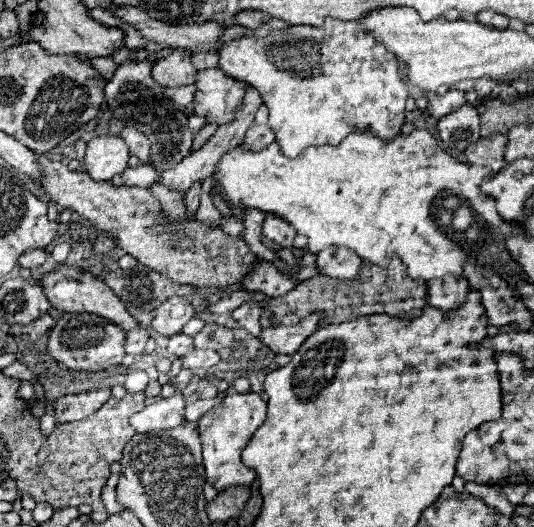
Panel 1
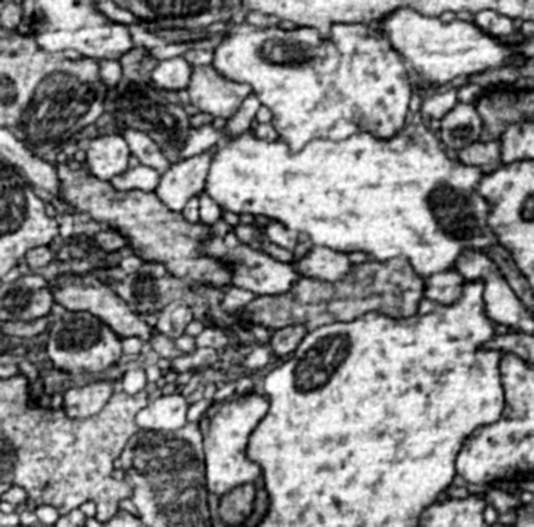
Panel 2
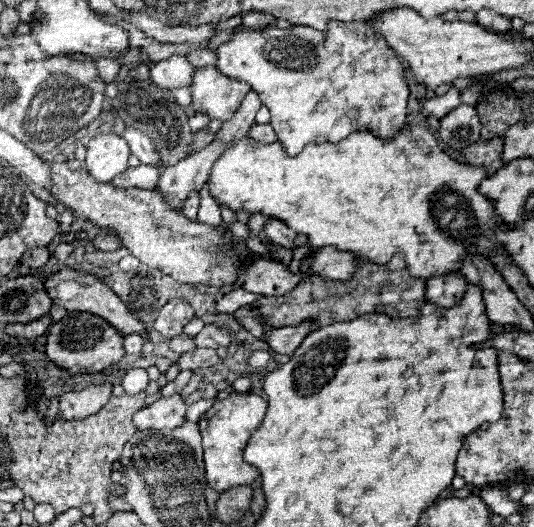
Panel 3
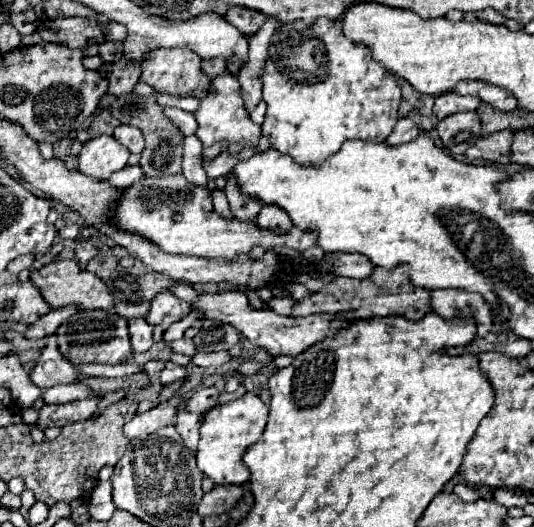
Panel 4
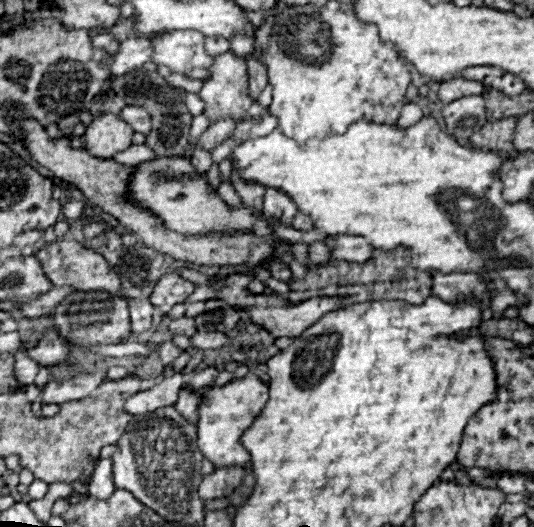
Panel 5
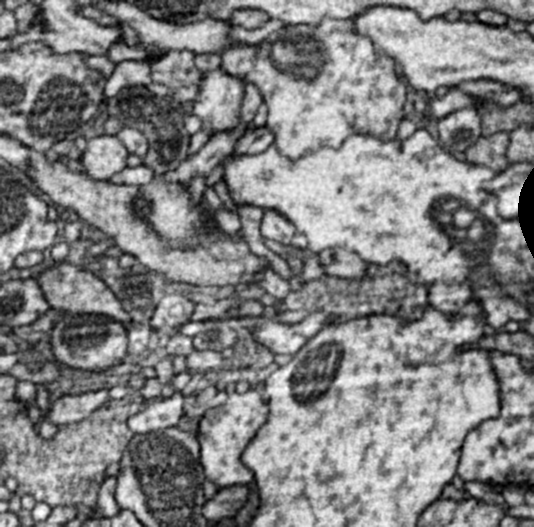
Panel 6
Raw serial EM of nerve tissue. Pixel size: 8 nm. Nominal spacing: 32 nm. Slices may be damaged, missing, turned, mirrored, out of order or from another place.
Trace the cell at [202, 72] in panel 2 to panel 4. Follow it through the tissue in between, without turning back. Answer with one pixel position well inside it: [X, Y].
[222, 117]

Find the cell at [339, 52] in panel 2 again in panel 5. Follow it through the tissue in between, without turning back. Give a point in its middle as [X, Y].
[327, 69]

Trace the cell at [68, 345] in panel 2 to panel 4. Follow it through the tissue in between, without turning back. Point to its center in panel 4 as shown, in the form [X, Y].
[92, 337]

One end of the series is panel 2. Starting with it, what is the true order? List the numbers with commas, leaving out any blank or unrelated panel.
2, 3, 1, 6, 5, 4

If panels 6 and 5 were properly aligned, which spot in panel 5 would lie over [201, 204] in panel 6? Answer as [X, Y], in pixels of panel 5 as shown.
[205, 185]

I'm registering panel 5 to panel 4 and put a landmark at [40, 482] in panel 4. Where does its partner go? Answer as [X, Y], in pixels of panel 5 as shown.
[39, 459]

